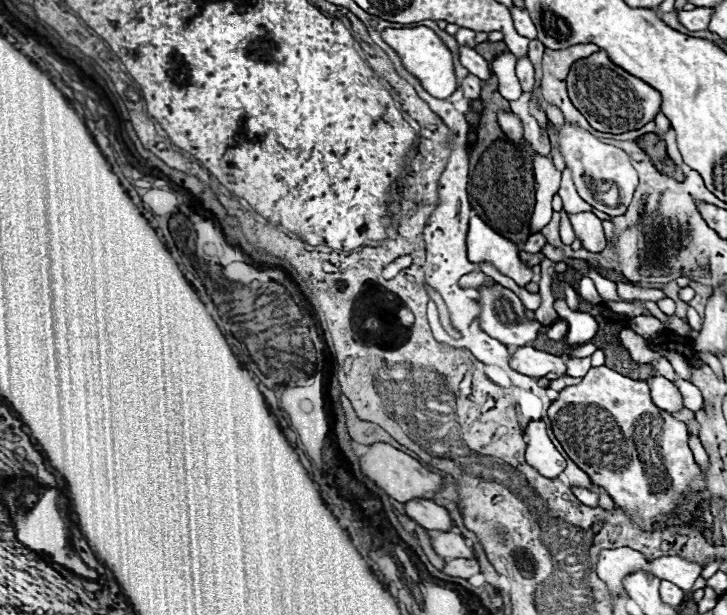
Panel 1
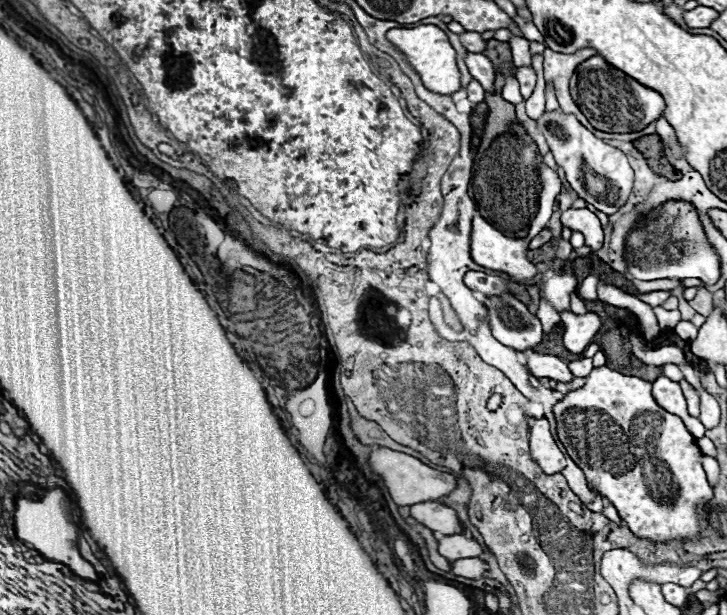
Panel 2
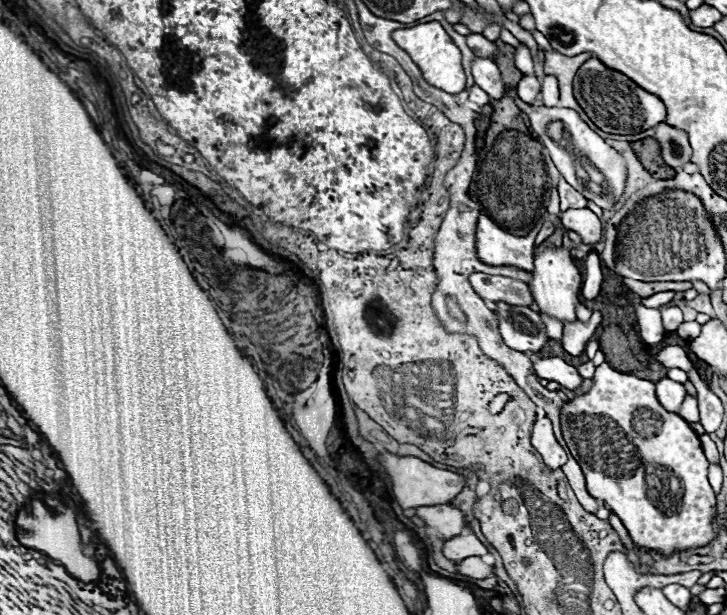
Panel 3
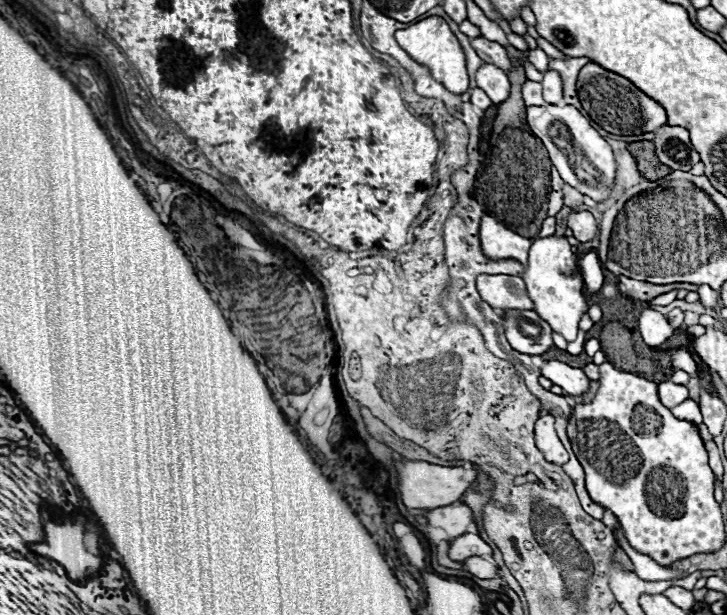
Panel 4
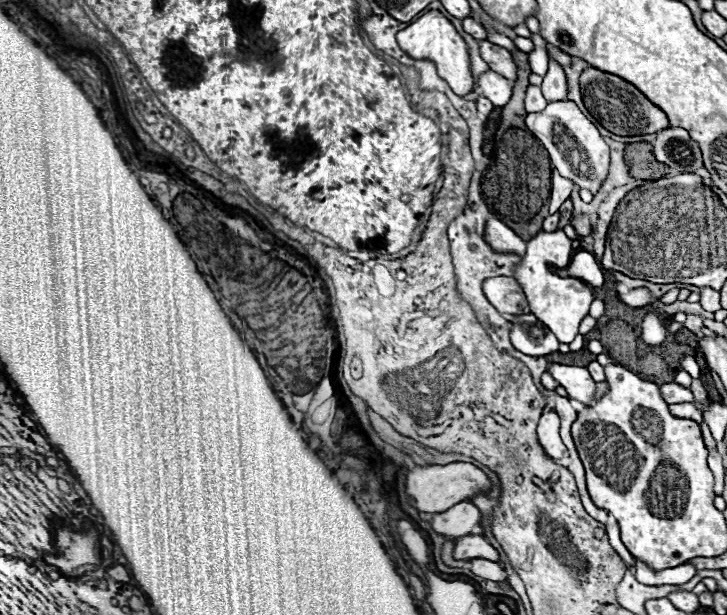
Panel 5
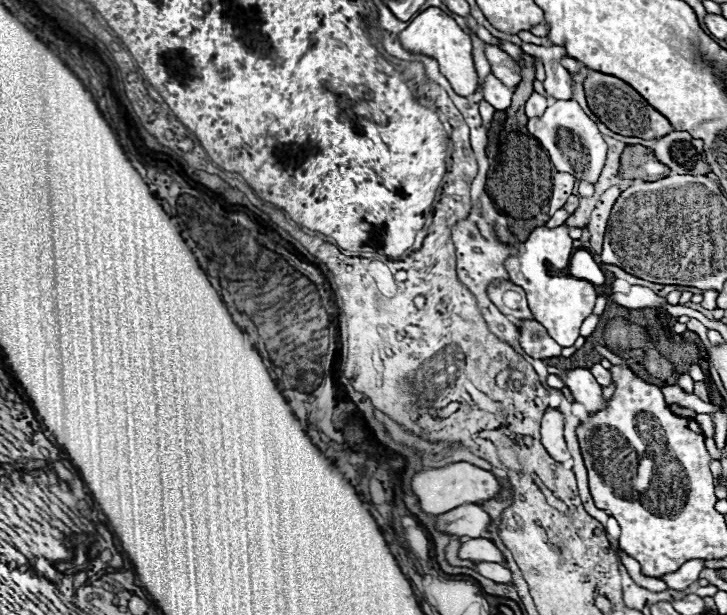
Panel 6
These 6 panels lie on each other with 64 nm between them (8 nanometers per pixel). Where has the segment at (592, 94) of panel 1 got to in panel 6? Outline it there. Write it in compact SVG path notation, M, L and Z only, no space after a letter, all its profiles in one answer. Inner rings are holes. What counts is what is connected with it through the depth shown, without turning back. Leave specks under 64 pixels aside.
M590 72L584 80L586 90L586 102L590 110L604 122L612 132L622 136L636 136L636 138L660 138L664 132L672 132L672 124L656 112L630 84L624 84L624 80L616 76L608 76L602 72Z

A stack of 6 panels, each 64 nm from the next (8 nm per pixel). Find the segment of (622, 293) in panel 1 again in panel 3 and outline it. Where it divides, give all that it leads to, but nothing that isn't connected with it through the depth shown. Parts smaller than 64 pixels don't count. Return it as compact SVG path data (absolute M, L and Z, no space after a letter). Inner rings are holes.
M656 292L648 298L642 298L642 304L650 306L650 308L660 308L660 306L668 304L672 298L674 298L674 292Z

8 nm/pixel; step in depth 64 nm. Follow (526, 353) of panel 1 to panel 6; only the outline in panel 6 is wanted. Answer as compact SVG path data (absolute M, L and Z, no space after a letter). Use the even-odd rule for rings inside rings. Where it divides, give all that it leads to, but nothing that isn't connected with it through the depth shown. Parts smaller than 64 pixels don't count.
M572 368L572 370L560 370L560 372L562 374L558 374L558 378L570 388L576 402L584 404L590 414L602 410L606 400L602 398L600 384L594 380L588 368Z

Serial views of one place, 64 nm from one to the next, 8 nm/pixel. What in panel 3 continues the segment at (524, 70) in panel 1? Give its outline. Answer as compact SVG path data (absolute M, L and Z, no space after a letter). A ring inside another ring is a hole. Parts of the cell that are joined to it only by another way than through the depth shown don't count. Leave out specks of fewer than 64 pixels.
M522 76L522 80L518 82L518 96L524 100L524 102L534 102L536 100L536 94L540 90L540 84L536 80L536 76Z

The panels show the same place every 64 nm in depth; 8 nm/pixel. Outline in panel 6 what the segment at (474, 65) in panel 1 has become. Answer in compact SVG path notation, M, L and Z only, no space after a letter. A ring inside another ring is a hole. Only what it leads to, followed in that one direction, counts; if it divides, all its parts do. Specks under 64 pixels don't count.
M488 74L486 80L482 82L482 94L484 94L484 100L488 100L496 110L508 108L512 98L512 90L504 86L494 74Z

